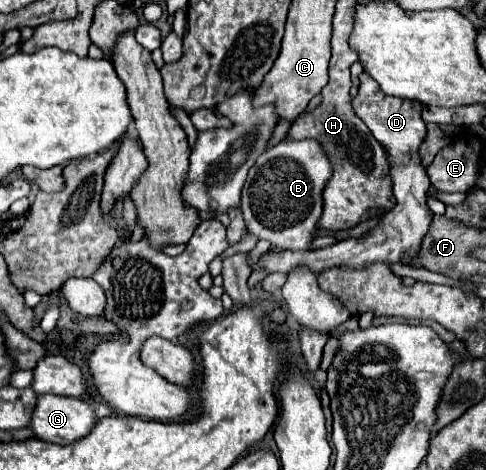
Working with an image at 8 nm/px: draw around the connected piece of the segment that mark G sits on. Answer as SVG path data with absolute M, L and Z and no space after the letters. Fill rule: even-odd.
M42 394L32 412L30 428L40 440L54 444L72 444L96 426L94 408L80 398Z

